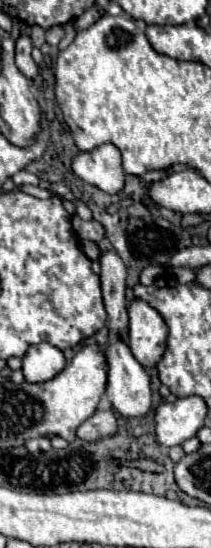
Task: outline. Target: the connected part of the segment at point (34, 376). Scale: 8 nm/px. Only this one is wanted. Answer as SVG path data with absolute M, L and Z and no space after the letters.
M48 342L30 346L22 358L22 374L26 382L46 382L54 378L66 366L62 350Z

